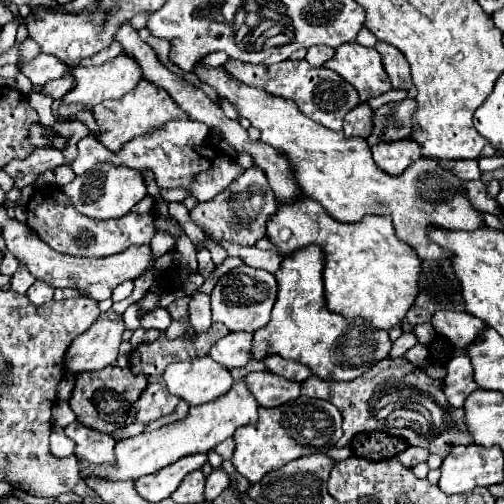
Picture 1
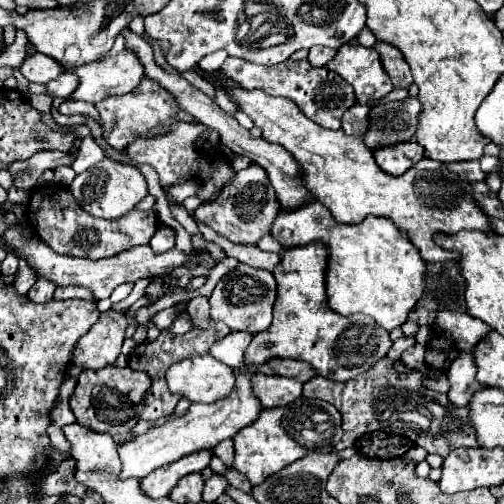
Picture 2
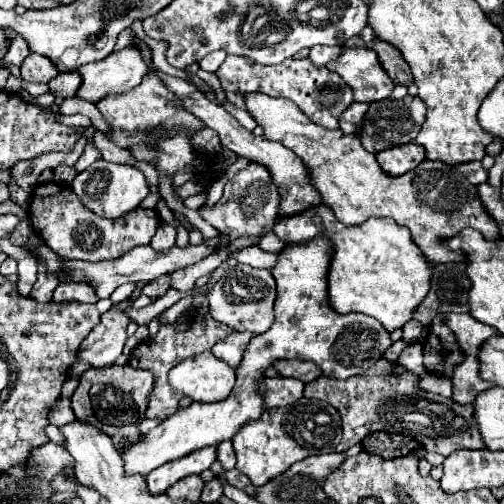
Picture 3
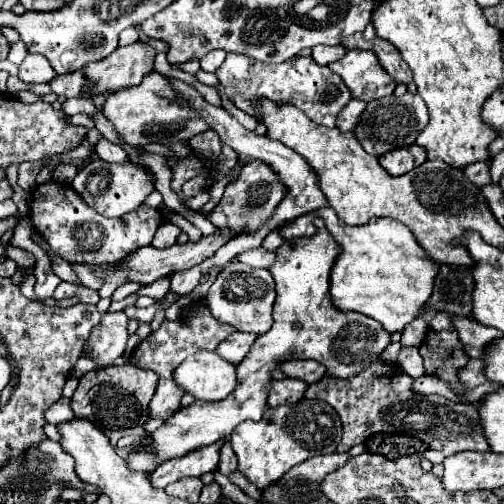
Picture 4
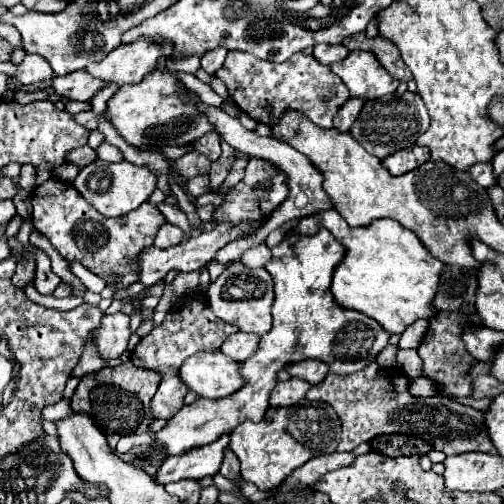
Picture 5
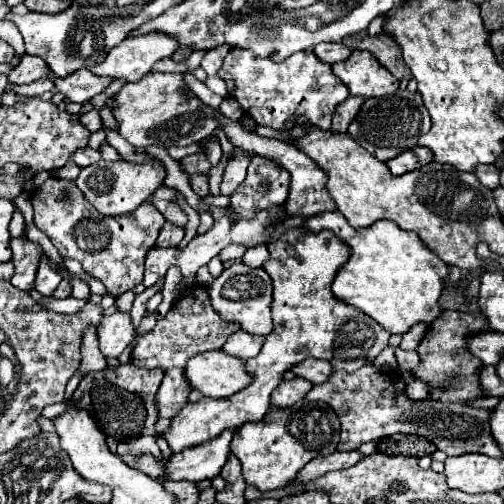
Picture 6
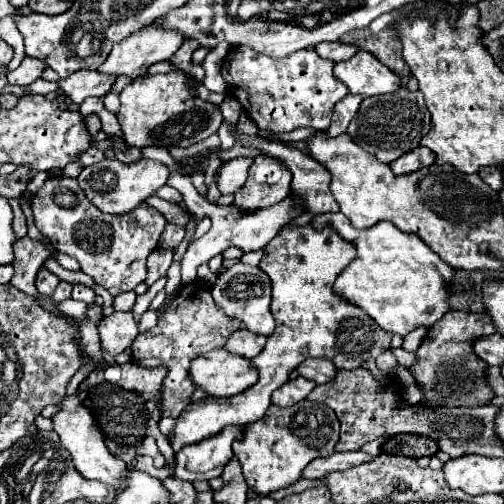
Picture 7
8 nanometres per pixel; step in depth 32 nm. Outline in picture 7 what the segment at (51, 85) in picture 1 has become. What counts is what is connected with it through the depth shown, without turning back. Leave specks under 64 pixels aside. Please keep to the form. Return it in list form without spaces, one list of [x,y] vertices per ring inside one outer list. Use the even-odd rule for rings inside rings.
[[[80,70],[64,80],[58,80],[58,88],[64,92],[66,98],[70,98],[70,102],[82,104],[90,96],[108,94],[114,80],[116,80],[116,76],[100,74],[94,70]]]

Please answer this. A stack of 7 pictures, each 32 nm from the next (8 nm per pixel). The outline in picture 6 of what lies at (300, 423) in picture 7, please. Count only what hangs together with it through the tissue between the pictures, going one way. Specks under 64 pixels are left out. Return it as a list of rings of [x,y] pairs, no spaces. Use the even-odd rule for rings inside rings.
[[[300,400],[292,408],[270,408],[260,422],[246,422],[234,430],[232,454],[242,462],[246,484],[258,490],[276,490],[288,484],[296,472],[316,456],[328,456],[340,442],[340,420],[324,402]]]

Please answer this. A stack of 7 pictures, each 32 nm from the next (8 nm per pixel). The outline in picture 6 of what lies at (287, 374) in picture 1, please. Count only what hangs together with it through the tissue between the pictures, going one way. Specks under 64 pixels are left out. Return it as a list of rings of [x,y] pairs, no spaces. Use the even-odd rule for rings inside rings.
[[[306,358],[304,362],[296,364],[296,368],[292,368],[294,376],[300,376],[312,384],[322,384],[330,376],[330,370],[332,370],[332,364],[318,358]]]

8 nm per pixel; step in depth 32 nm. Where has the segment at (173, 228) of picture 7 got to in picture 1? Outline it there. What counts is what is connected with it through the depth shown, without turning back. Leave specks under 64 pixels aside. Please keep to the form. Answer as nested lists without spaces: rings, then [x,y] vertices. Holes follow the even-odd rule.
[[[158,232],[158,234],[154,236],[152,244],[150,244],[150,248],[152,248],[152,256],[164,256],[164,252],[170,252],[172,246],[174,246],[172,236],[166,234],[166,232]]]

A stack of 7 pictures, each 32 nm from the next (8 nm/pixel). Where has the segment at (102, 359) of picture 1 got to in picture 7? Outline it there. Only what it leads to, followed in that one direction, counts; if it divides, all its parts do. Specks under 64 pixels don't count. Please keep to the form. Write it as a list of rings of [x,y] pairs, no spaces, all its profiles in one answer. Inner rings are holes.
[[[112,312],[100,320],[98,332],[102,350],[116,356],[134,342],[138,336],[138,324],[134,322],[132,312]]]

